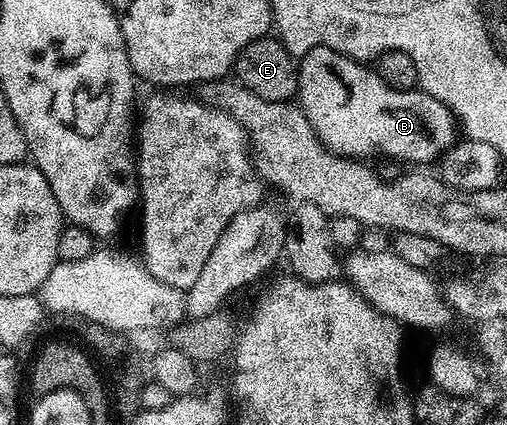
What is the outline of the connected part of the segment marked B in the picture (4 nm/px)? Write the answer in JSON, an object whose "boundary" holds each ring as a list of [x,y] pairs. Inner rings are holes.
{"boundary":[[[317,47],[304,56],[298,63],[297,102],[306,114],[314,136],[328,151],[343,155],[346,159],[369,160],[369,155],[383,155],[386,159],[399,159],[402,163],[422,165],[433,164],[449,147],[456,142],[456,120],[454,113],[448,110],[436,97],[427,91],[397,91],[378,76],[377,70],[370,71],[365,62],[349,59],[347,55],[336,53],[327,47]]]}

